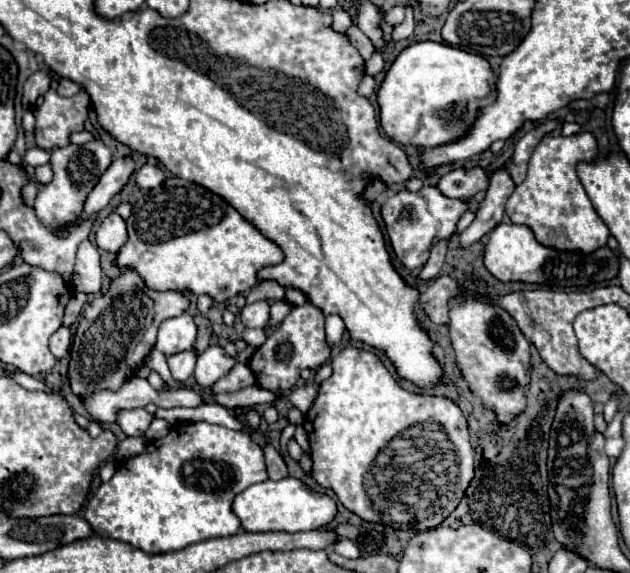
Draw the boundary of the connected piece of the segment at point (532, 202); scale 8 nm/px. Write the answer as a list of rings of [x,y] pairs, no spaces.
[[[579,132],[573,136],[545,136],[529,160],[529,172],[523,184],[519,184],[507,202],[507,216],[513,224],[527,224],[537,242],[561,250],[593,254],[609,240],[609,228],[593,210],[591,200],[577,176],[579,162],[593,162],[599,146],[591,132]]]

